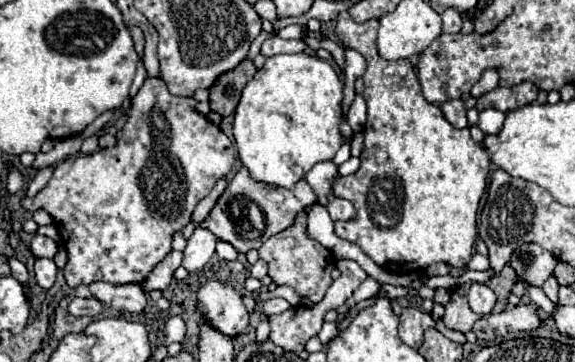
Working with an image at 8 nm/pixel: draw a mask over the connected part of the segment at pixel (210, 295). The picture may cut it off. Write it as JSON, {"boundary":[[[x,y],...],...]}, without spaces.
{"boundary":[[[207,279],[197,289],[195,311],[227,337],[237,337],[249,325],[249,313],[241,293],[219,279]]]}

